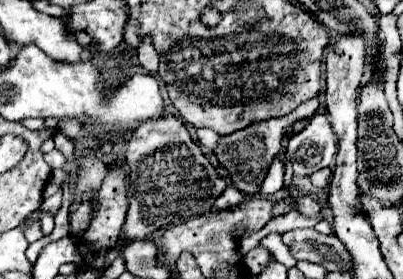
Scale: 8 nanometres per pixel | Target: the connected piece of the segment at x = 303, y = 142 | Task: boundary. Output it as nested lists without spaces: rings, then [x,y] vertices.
[[[313,114],[309,124],[293,134],[287,144],[287,156],[297,176],[311,176],[329,166],[337,154],[337,138],[327,114]]]

